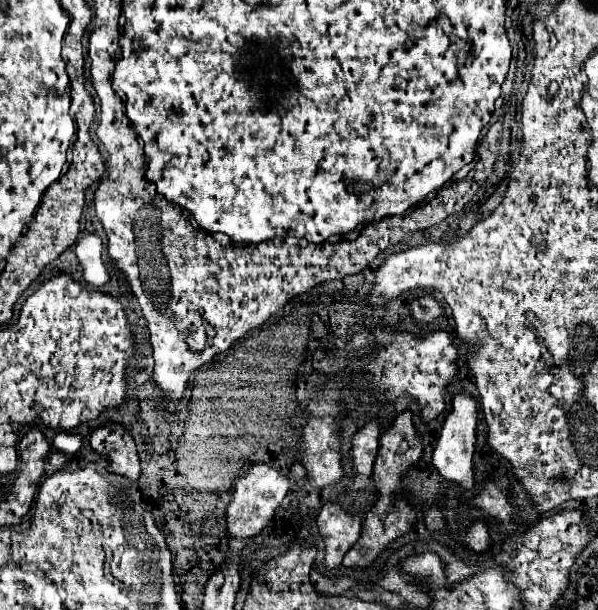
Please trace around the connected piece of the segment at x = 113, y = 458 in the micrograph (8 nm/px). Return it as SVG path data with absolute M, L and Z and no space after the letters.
M108 424L106 428L96 428L90 436L90 446L96 454L108 456L108 472L126 476L130 482L140 478L140 460L132 436L120 424Z

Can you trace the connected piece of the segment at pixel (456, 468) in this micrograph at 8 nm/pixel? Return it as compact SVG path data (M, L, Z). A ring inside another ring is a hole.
M454 396L452 400L452 412L448 414L438 444L432 454L432 466L438 470L438 474L456 484L460 490L468 492L474 488L474 464L472 464L472 454L474 454L474 442L476 442L476 422L478 422L478 412L476 412L476 400L472 396Z

